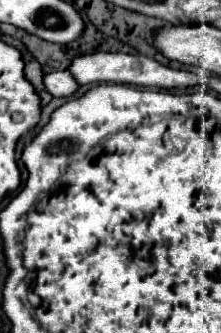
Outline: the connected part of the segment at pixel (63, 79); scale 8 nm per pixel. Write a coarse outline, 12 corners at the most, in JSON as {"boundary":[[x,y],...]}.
{"boundary":[[70,71],[44,77],[52,97],[72,97],[80,85]]}

